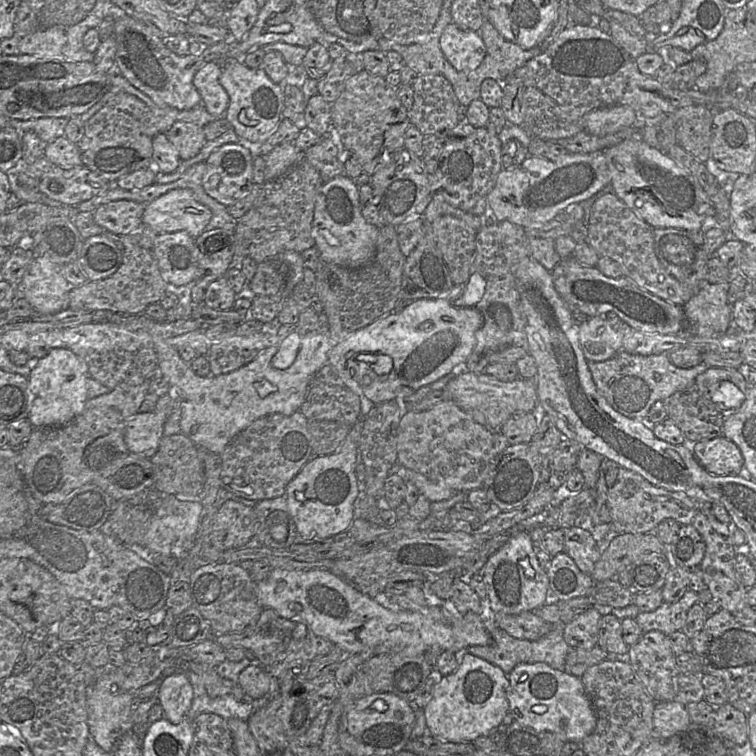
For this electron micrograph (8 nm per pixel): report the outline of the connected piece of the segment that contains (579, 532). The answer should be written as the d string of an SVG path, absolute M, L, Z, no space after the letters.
M577 525L561 530L564 532L564 552L573 559L580 571L591 575L601 556L598 543L587 530Z

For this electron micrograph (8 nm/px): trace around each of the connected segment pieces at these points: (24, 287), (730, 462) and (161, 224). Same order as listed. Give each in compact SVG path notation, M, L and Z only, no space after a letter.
M34 257L27 268L18 292L34 308L36 314L55 314L69 307L72 287L60 268L44 257Z
M724 436L696 442L693 454L712 475L741 476L749 479L749 475L745 473L744 458L740 449Z
M187 188L166 192L144 205L142 224L156 234L182 231L192 238L200 236L211 219L211 211Z

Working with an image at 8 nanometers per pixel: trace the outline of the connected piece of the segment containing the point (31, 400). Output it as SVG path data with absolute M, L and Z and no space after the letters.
M54 348L49 354L33 361L27 378L28 418L34 428L63 426L82 413L88 400L87 379L90 377L86 363L67 348Z

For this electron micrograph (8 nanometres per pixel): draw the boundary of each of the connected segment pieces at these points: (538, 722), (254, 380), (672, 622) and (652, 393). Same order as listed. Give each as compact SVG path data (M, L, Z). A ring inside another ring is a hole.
M546 663L518 664L508 674L509 686L507 700L509 712L513 714L514 721L533 728L536 731L552 732L564 741L582 741L591 734L597 723L597 717L581 678L551 668Z
M319 330L307 332L301 335L301 345L293 363L286 369L277 369L271 365L271 361L280 347L278 339L277 344L264 349L254 360L235 371L217 376L201 377L193 371L191 363L181 358L176 347L167 344L160 335L152 335L152 337L157 353L158 370L172 386L173 394L180 397L181 433L200 449L208 450L217 455L221 455L234 437L257 419L274 413L290 416L299 411L305 401L311 380L320 368L328 362L329 352L335 344L330 333L323 333Z
M688 589L680 600L663 602L654 611L640 612L635 619L643 633L658 630L669 637L684 627L689 609L698 601L698 593Z
M619 351L614 357L603 362L588 361L594 383L601 395L620 414L643 421L651 406L659 400L667 400L676 392L695 387L696 377L709 367L701 362L692 368L675 366L669 352L655 355L634 355Z

